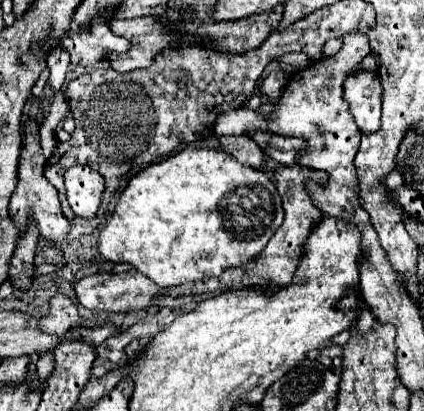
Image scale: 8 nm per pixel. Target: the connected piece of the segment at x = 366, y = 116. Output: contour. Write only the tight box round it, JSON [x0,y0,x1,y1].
[343,69,381,133]

